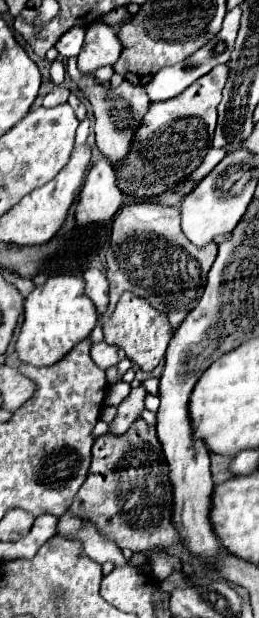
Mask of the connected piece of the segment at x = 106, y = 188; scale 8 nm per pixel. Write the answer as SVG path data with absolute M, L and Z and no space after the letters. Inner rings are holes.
M94 164L86 176L86 182L76 204L76 222L104 222L110 220L122 206L124 194L116 184L112 164Z

